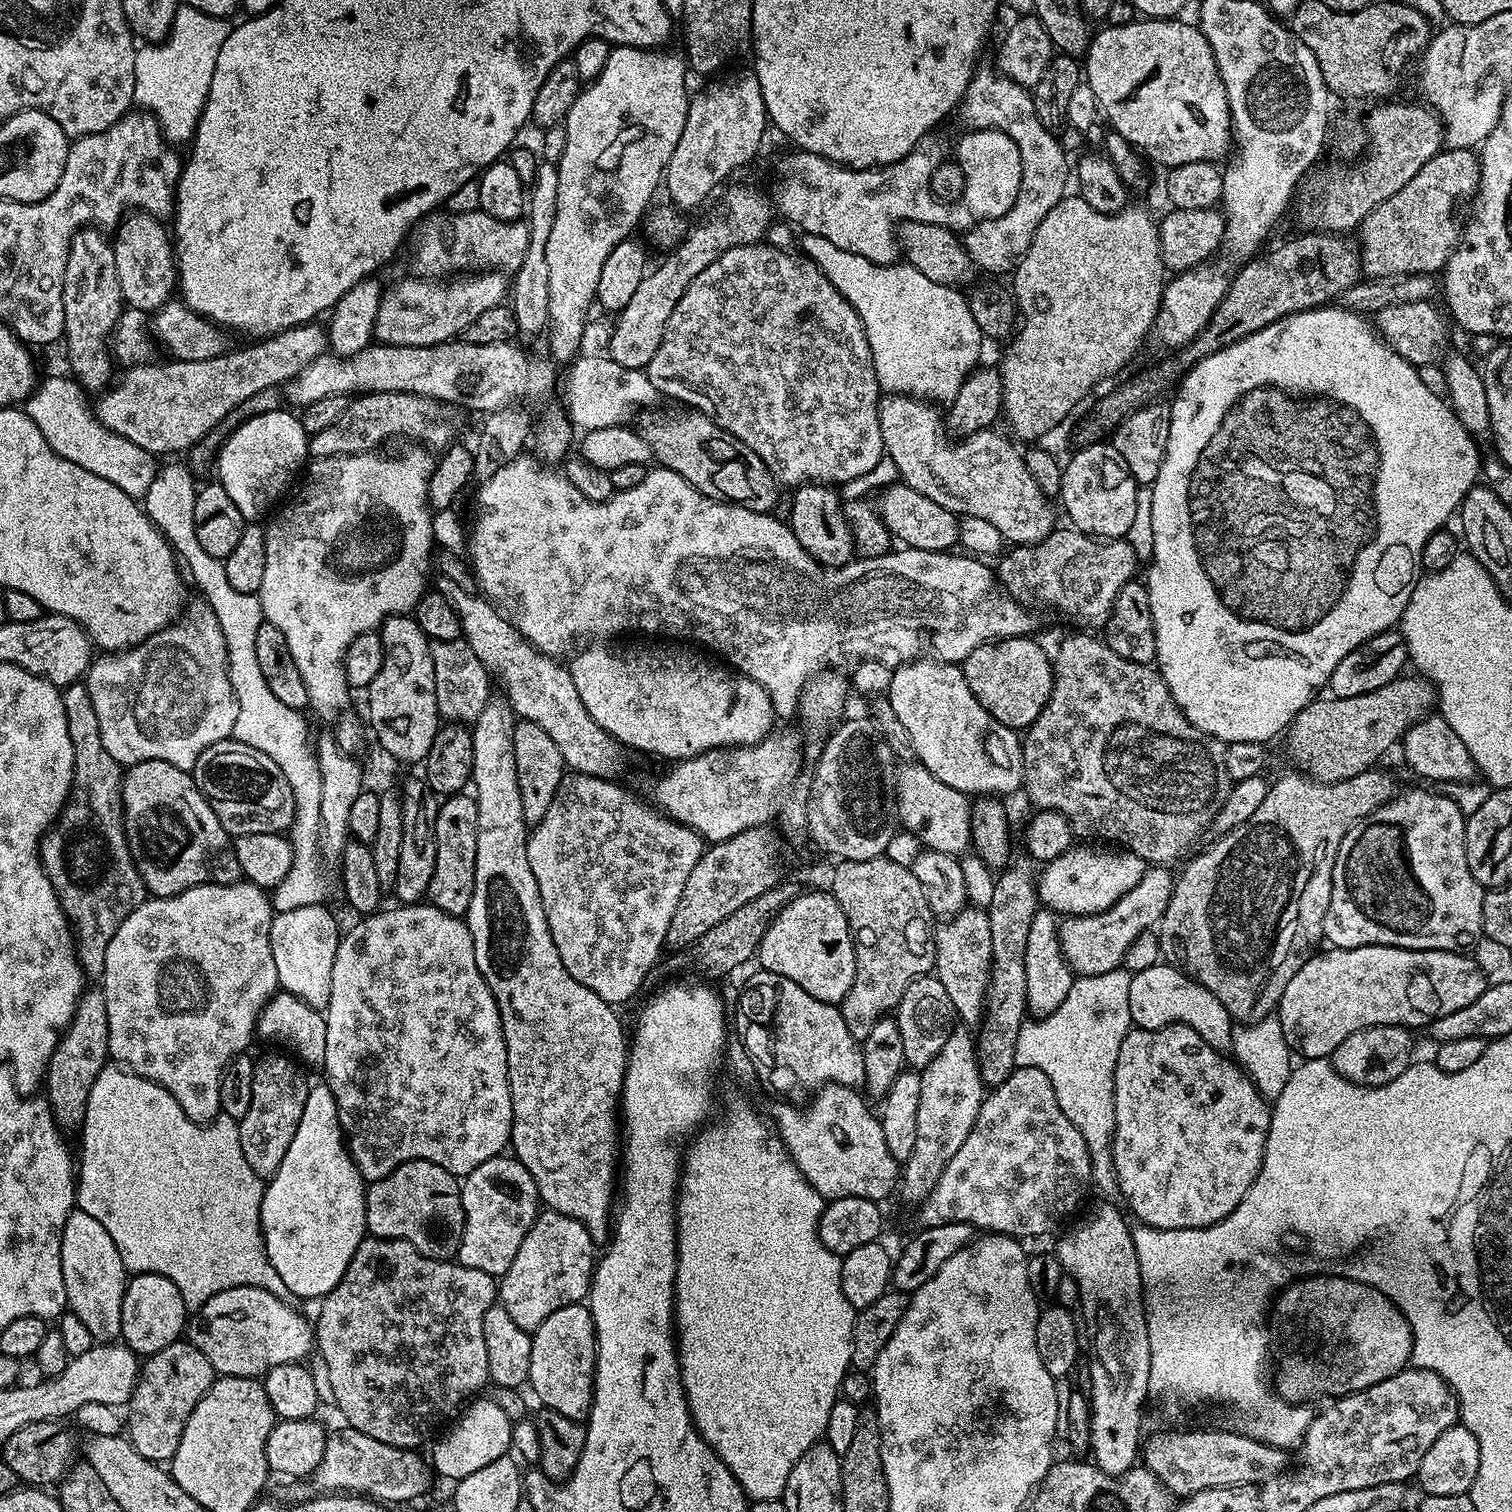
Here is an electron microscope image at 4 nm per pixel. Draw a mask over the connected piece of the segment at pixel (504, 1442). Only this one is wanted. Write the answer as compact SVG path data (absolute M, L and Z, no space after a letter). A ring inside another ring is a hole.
M488 1398L480 1399L473 1399L447 1425L447 1428L449 1427L448 1433L440 1441L437 1439L431 1445L431 1448L433 1448L432 1456L430 1455L430 1464L437 1477L449 1476L449 1481L455 1482L466 1478L466 1474L474 1474L474 1470L482 1470L482 1466L494 1462L500 1456L509 1455L512 1446L512 1425L514 1422L506 1416L501 1406L496 1405Z

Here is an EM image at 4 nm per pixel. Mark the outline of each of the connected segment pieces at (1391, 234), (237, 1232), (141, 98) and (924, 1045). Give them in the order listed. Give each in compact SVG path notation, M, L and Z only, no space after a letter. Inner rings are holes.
M1445 147L1398 194L1390 194L1382 206L1378 206L1366 217L1358 229L1358 240L1362 245L1362 268L1369 277L1409 276L1426 272L1436 274L1447 264L1450 254L1458 243L1458 224L1456 228L1456 203L1467 188L1475 189L1480 182L1480 161L1471 148Z
M106 1066L94 1078L94 1086L90 1089L90 1098L86 1102L86 1114L82 1125L84 1132L84 1149L78 1152L78 1179L76 1181L75 1207L91 1217L98 1219L105 1226L107 1233L114 1240L118 1253L122 1256L122 1265L128 1274L153 1272L159 1276L170 1278L184 1295L184 1305L195 1310L205 1304L214 1294L222 1290L230 1290L234 1286L258 1286L262 1290L270 1290L270 1294L281 1298L289 1295L286 1282L278 1278L278 1270L270 1266L270 1258L264 1245L264 1231L260 1225L260 1207L266 1187L265 1181L254 1170L250 1170L250 1162L246 1162L246 1154L242 1154L242 1138L240 1125L226 1115L219 1115L208 1124L199 1124L184 1113L175 1098L162 1086L147 1080L123 1066Z
M181 6L176 9L172 31L162 42L148 42L137 47L134 58L135 103L156 117L164 137L169 142L191 141L208 101L218 50L230 31L227 19L211 16L197 8Z
M935 974L919 976L908 983L906 994L902 994L900 1003L894 1009L894 1018L902 1030L907 1063L912 1066L929 1064L942 1050L942 1046L946 1046L953 1028L958 1024L954 1002L950 1002L946 986Z

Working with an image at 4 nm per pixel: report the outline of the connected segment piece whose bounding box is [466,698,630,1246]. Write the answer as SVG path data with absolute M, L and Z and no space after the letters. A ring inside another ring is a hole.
M499 698L489 699L488 705L482 710L482 714L470 728L472 733L472 745L474 746L474 762L472 763L472 778L470 781L471 787L474 789L476 798L476 805L478 806L478 822L476 823L476 833L478 834L478 850L476 851L476 869L474 870L474 894L470 898L470 906L466 913L466 923L470 934L474 938L474 962L478 962L478 970L482 974L482 978L486 978L486 986L490 986L490 990L496 999L496 1005L500 1011L502 1018L502 1026L504 1027L504 1041L506 1042L506 1058L508 1059L508 1081L510 1082L510 1098L512 1099L512 1138L510 1141L511 1151L514 1153L515 1159L520 1161L520 1164L531 1174L536 1183L536 1191L539 1199L544 1200L549 1209L553 1212L561 1212L567 1216L574 1217L575 1220L582 1222L588 1233L592 1236L593 1245L600 1246L609 1239L610 1236L610 1221L614 1216L614 1204L612 1208L612 1191L617 1191L618 1188L618 1109L622 1104L622 1093L624 1091L624 1072L628 1068L628 1050L630 1047L629 1041L626 1039L626 1032L624 1036L624 1028L620 1025L620 1020L616 1017L617 1009L606 1003L602 998L598 998L598 994L594 994L594 990L590 990L586 986L582 986L582 982L578 982L578 978L570 978L570 974L566 970L566 966L562 966L562 958L558 958L558 946L554 946L554 938L550 934L550 926L546 918L546 910L542 906L542 898L538 894L538 882L534 882L534 870L530 870L530 858L528 857L528 833L530 825L525 822L524 815L522 814L522 794L518 790L518 770L514 762L514 730L516 729L516 721L518 719L515 712L512 710L512 705L508 703L507 699Z

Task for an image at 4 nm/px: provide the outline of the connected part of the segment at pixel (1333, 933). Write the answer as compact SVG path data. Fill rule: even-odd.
M1412 788L1409 792L1393 795L1378 810L1374 810L1366 818L1362 818L1342 838L1340 849L1336 855L1336 865L1332 875L1332 893L1330 906L1324 919L1324 934L1329 945L1338 948L1361 948L1371 944L1385 944L1395 948L1409 948L1410 950L1442 950L1443 952L1463 953L1471 944L1476 944L1484 936L1484 919L1482 906L1484 905L1485 887L1479 884L1468 865L1466 846L1464 845L1464 825L1466 812L1463 812L1454 801L1440 792L1427 792L1424 788Z

